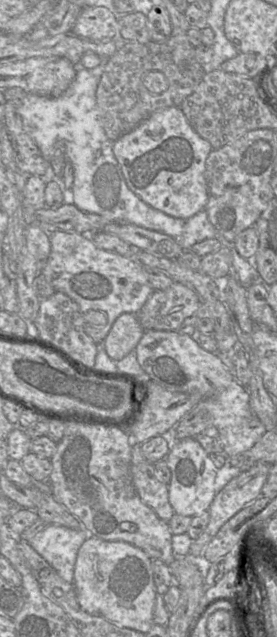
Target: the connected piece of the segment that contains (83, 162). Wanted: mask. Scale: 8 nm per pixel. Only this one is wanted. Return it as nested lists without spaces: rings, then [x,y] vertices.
[[[104,61],[94,69],[77,67],[76,76],[68,89],[58,97],[46,97],[35,94],[26,94],[21,104],[16,108],[17,114],[22,119],[23,133],[28,134],[37,145],[44,159],[49,162],[53,156],[53,147],[57,142],[63,142],[66,146],[67,161],[73,168],[74,181],[70,190],[66,190],[66,202],[75,205],[83,212],[97,214],[105,218],[109,223],[129,223],[148,230],[157,231],[171,236],[183,250],[190,250],[191,247],[206,239],[217,239],[223,246],[232,248],[232,269],[230,276],[233,276],[239,283],[248,288],[259,281],[259,275],[252,260],[239,255],[224,236],[222,236],[211,224],[205,210],[202,210],[188,219],[179,219],[166,215],[153,209],[127,186],[119,163],[113,154],[113,143],[110,141],[98,119],[96,107],[96,89],[104,69]]]

